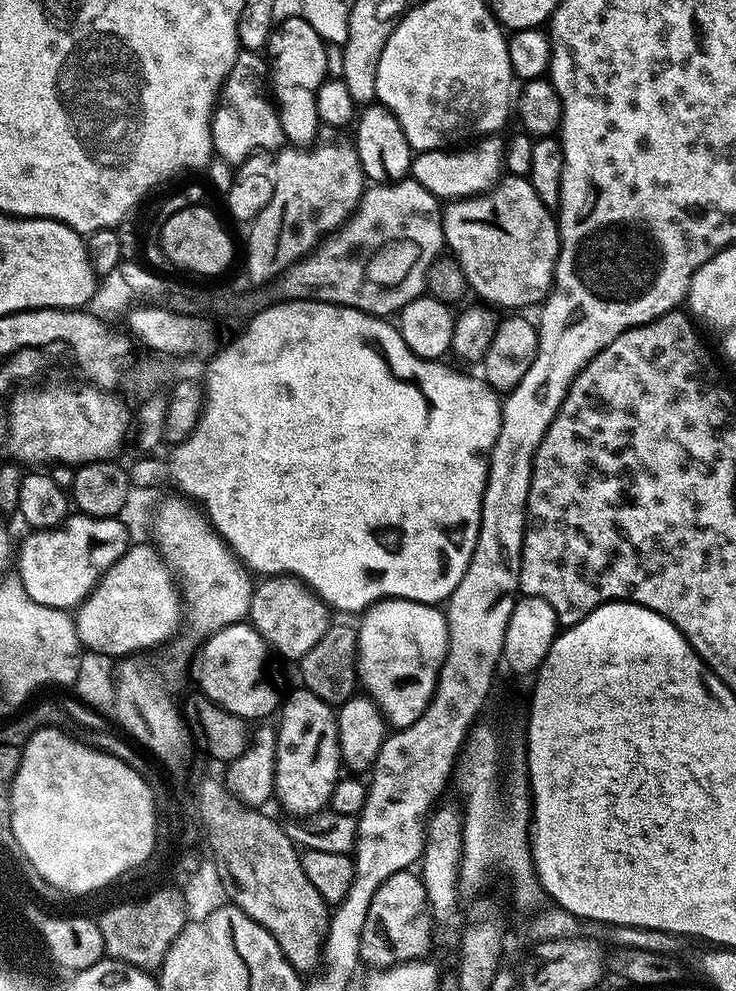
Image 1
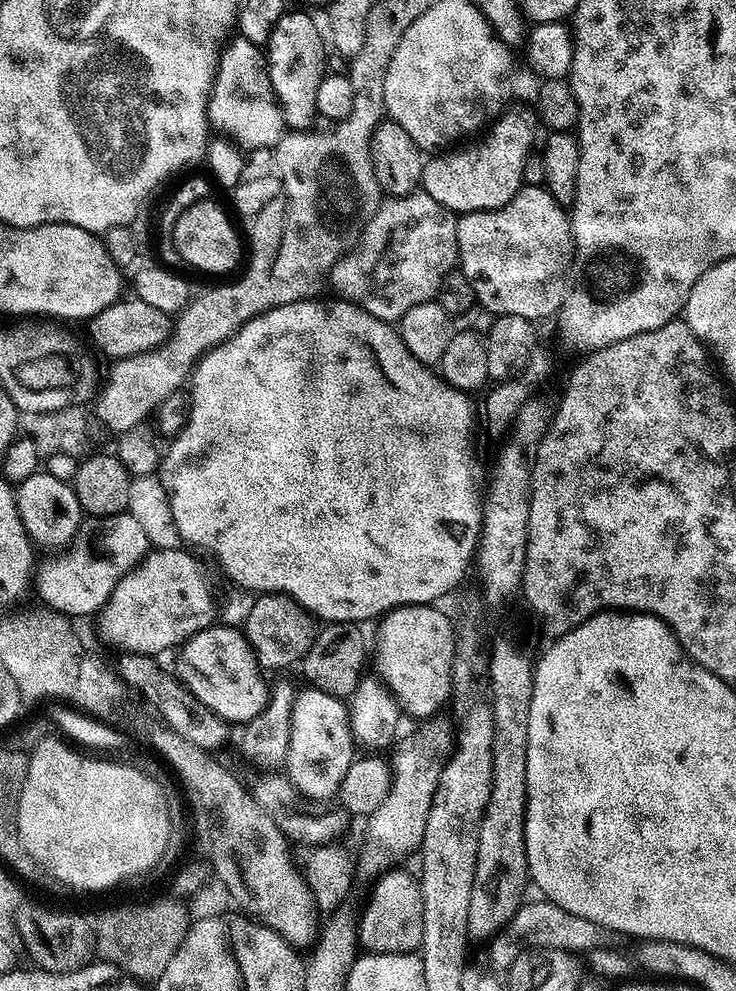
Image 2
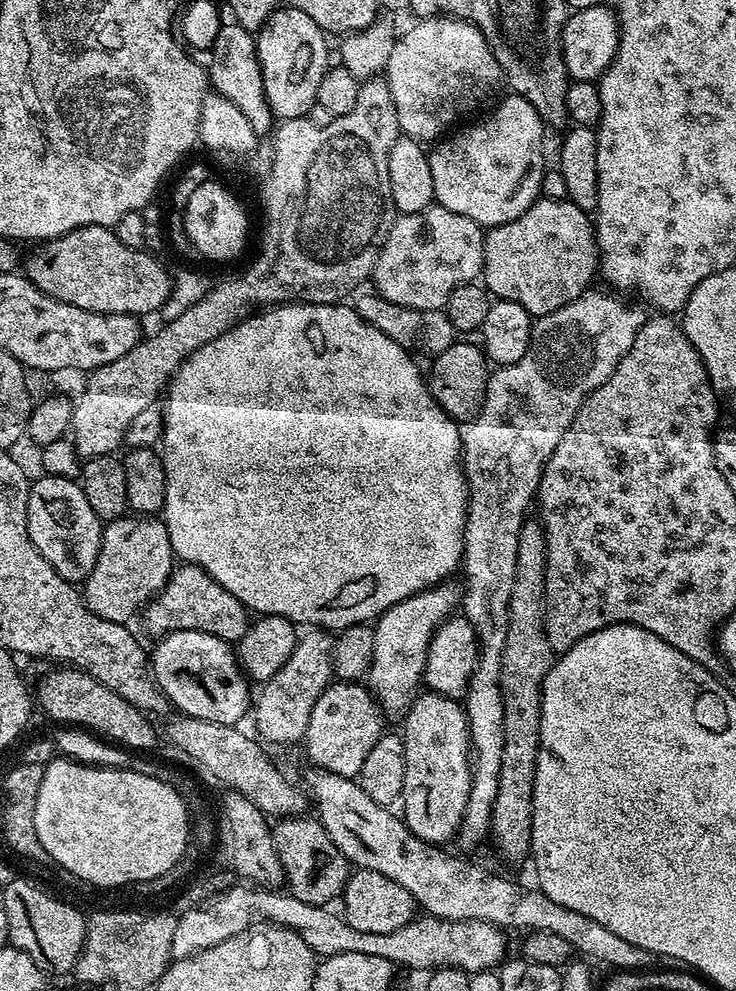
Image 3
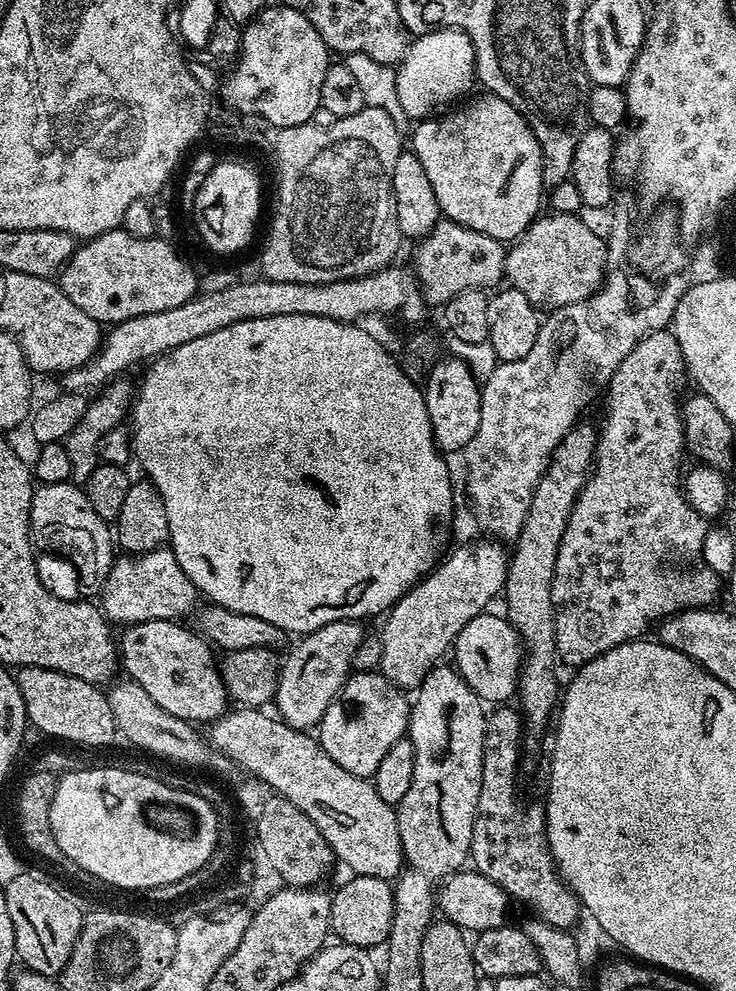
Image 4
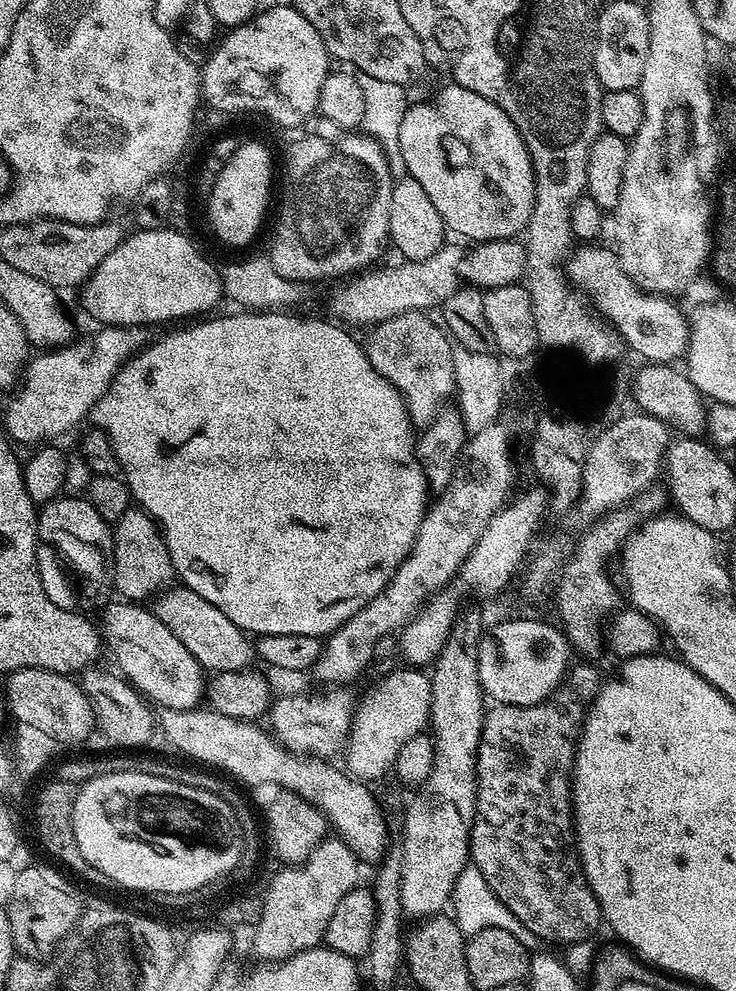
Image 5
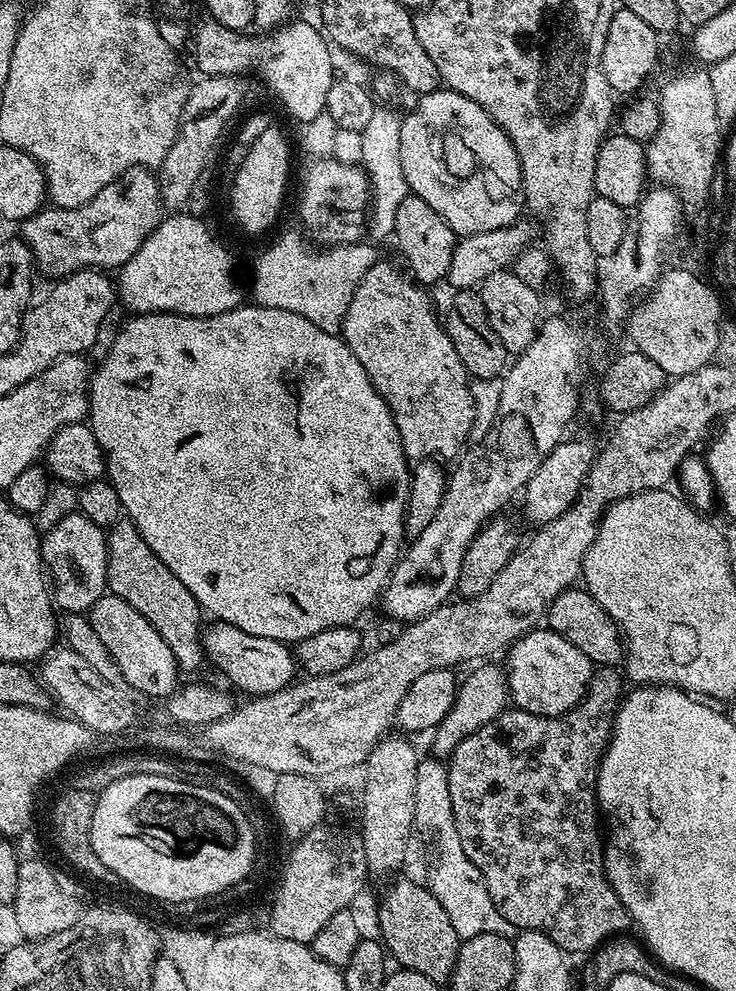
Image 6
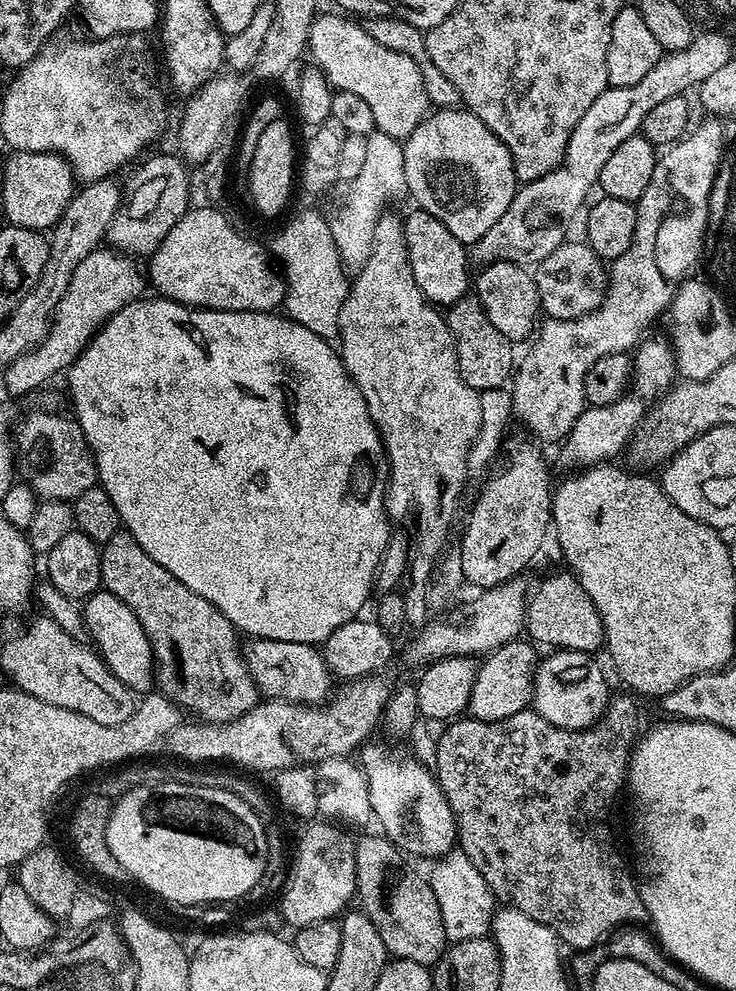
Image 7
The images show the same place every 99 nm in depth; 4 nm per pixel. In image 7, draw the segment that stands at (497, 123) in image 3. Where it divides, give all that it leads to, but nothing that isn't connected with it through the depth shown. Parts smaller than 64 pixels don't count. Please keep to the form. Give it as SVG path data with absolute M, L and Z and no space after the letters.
M460 106L433 111L402 143L407 195L416 199L417 209L434 214L434 218L438 218L438 222L442 222L442 226L446 226L446 230L450 230L450 234L464 245L477 244L482 234L486 234L502 214L506 214L506 206L510 206L518 187L512 155L474 113Z

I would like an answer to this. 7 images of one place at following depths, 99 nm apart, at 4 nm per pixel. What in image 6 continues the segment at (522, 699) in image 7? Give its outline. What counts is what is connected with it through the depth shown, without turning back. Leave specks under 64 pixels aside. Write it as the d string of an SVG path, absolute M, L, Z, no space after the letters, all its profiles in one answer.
M496 662L477 663L473 667L477 668L465 680L463 677L459 681L454 706L450 706L446 718L442 718L439 726L431 729L432 750L430 752L433 757L451 757L452 751L458 746L458 742L470 738L470 734L474 734L478 730L482 730L482 726L494 722L494 718L501 716L509 707L510 697L508 695L508 678L505 669L501 665L499 668L498 665L492 663Z

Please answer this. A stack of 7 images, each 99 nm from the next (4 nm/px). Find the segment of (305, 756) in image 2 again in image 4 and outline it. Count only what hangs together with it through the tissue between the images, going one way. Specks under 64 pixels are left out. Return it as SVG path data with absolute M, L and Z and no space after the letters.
M353 671L340 693L326 706L318 725L318 739L322 750L350 774L371 778L378 770L378 762L386 758L394 742L405 739L408 730L410 700L405 689L387 680L383 672Z

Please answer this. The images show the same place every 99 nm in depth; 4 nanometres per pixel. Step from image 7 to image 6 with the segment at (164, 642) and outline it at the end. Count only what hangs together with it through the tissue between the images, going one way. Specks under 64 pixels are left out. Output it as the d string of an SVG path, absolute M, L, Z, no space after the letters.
M121 518L113 528L107 529L108 537L108 587L111 595L122 598L166 638L166 646L174 650L174 658L181 669L196 668L205 663L204 642L202 639L202 609L200 603L174 578L174 570L146 546L146 538L127 518Z

